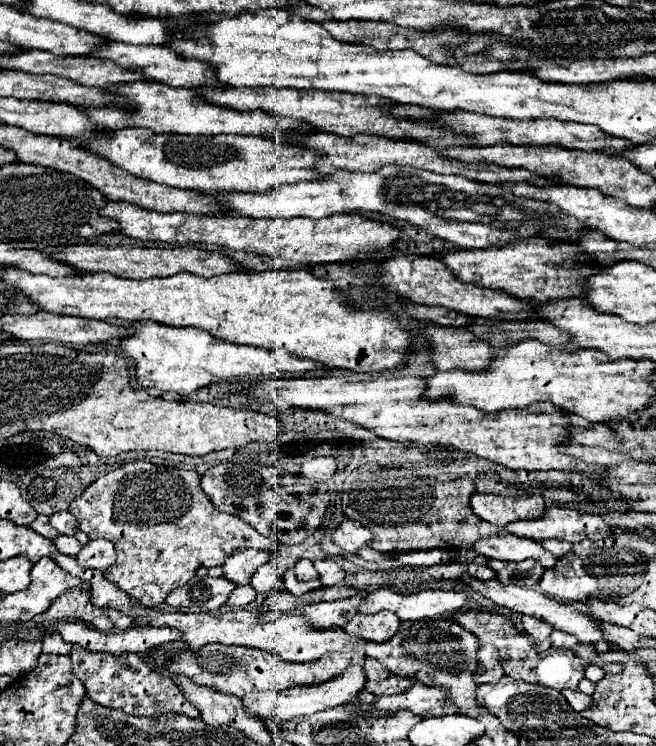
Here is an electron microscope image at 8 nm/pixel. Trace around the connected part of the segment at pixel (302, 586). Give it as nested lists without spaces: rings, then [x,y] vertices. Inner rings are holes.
[[[287,570],[285,576],[283,576],[283,586],[287,592],[295,594],[295,596],[301,596],[305,594],[307,590],[317,590],[321,588],[321,580],[311,580],[311,582],[301,582],[295,578],[295,572],[293,570]]]

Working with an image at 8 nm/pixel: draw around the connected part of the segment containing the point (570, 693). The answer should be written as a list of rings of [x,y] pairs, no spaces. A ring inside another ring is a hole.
[[[563,690],[563,696],[567,698],[569,706],[575,710],[575,712],[583,712],[585,708],[592,704],[592,697],[586,694],[581,694],[577,690]]]

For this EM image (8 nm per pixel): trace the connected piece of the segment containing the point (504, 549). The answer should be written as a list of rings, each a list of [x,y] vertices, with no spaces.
[[[497,534],[491,538],[481,538],[475,542],[473,546],[479,554],[487,556],[487,558],[497,558],[497,560],[525,560],[525,558],[533,558],[539,560],[543,568],[553,568],[557,558],[547,552],[543,548],[543,544],[535,542],[535,540],[527,540],[521,536],[513,536],[513,534]]]

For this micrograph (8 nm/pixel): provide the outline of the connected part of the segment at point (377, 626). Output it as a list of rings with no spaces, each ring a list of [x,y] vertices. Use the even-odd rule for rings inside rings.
[[[393,612],[377,614],[357,614],[343,628],[349,636],[359,636],[371,642],[385,642],[399,630],[401,620]]]

